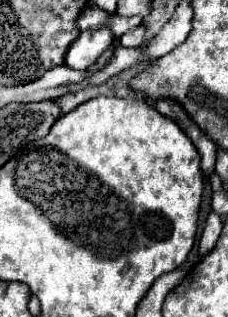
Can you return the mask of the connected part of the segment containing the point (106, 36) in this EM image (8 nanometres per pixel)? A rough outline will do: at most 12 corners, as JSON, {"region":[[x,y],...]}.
{"region":[[108,25],[82,31],[64,65],[88,69],[112,45]]}

